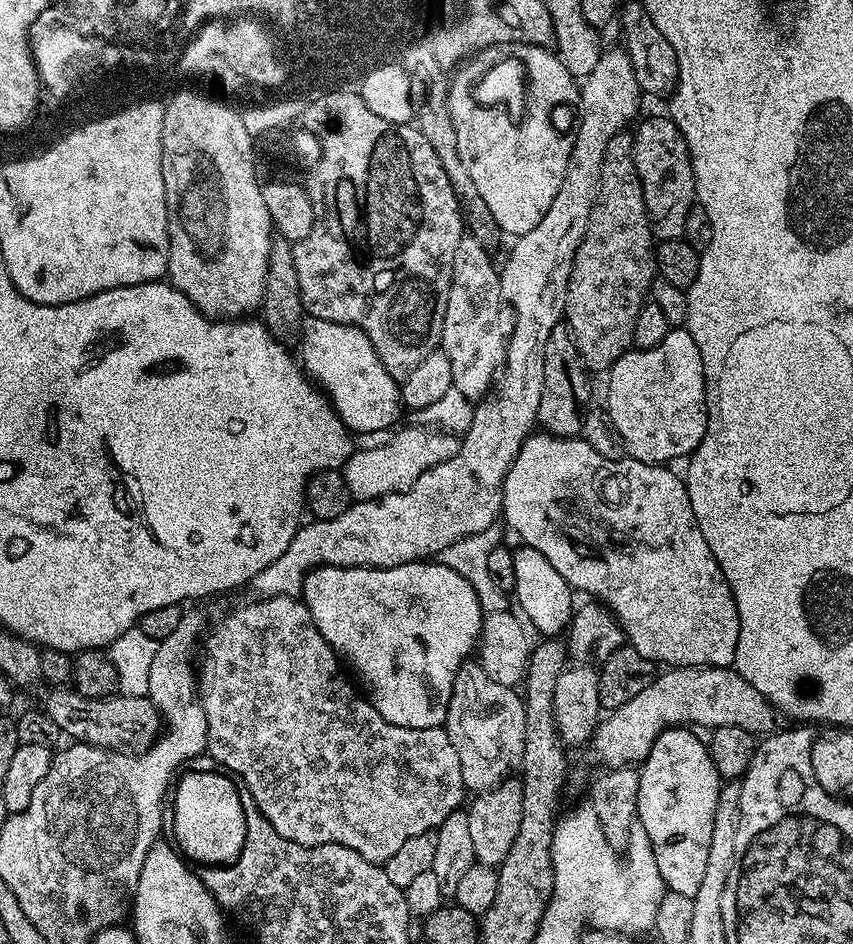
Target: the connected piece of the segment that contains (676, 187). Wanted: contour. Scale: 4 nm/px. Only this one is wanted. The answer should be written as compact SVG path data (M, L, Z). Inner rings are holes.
M667 115L652 116L634 128L634 166L642 182L646 214L657 241L679 240L684 235L686 214L696 200L696 179L692 159L678 126Z

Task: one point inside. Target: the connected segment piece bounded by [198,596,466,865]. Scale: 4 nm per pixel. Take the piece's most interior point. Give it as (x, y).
(322, 765)

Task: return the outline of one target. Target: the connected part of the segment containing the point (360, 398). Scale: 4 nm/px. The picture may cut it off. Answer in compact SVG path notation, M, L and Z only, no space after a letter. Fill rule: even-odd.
M308 318L298 341L299 348L305 373L319 385L349 430L353 433L386 430L395 425L402 413L400 384L382 366L374 346L360 328Z

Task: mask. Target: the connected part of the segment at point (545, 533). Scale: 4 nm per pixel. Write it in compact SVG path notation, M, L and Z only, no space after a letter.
M533 434L524 441L519 458L512 463L512 468L504 479L502 520L524 539L521 541L527 547L538 550L538 554L546 554L546 562L550 562L550 566L554 566L554 570L558 570L558 574L566 578L566 582L573 590L580 591L581 588L582 591L588 592L584 594L591 599L603 602L609 612L616 617L617 622L623 626L627 643L634 650L638 650L638 654L642 654L657 665L673 668L730 668L736 663L736 647L740 633L736 603L710 546L706 546L706 538L702 538L702 530L690 506L688 485L681 477L679 480L671 472L672 470L671 467L663 464L647 464L631 458L623 460L602 458L602 454L598 454L598 450L591 448L582 438L568 439L547 434Z

